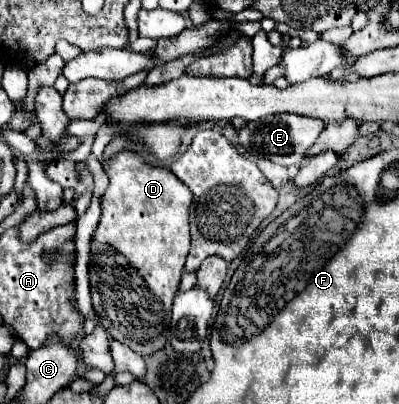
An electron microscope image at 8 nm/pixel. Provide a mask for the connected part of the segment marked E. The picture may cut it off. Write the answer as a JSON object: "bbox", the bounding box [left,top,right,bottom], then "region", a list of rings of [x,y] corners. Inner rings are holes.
{"bbox":[237,113,325,167],"region":[[[277,113],[277,115],[271,115],[271,117],[263,117],[259,121],[247,121],[237,131],[237,139],[239,139],[239,145],[243,145],[251,155],[265,157],[265,159],[279,163],[283,167],[291,167],[291,165],[303,163],[305,151],[315,143],[315,139],[323,131],[323,127],[325,127],[323,121],[315,121],[311,117]]]}

